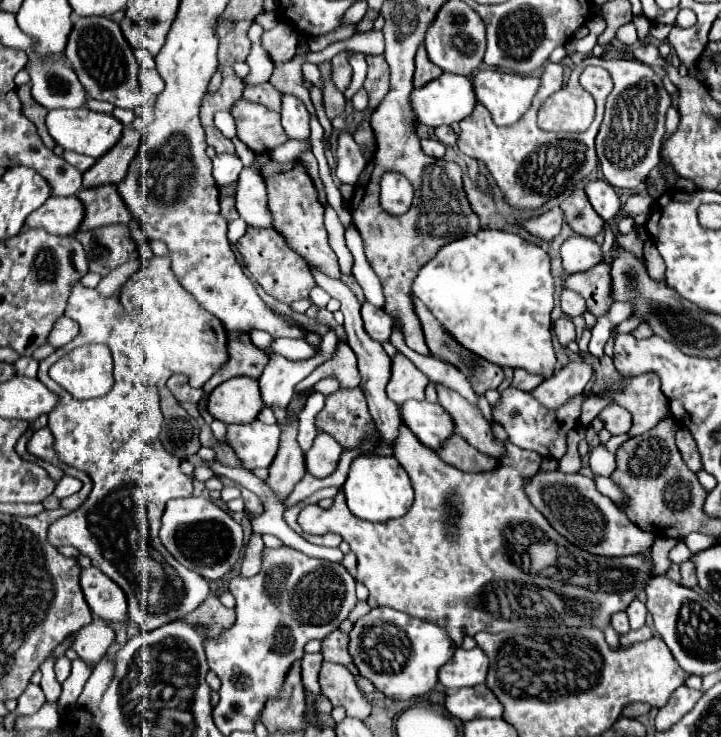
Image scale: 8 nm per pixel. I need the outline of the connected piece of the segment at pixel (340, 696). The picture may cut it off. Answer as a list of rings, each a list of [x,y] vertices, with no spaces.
[[[324,662],[318,682],[320,682],[320,692],[332,702],[332,706],[342,706],[346,710],[346,716],[358,720],[370,716],[372,704],[360,692],[352,672],[346,666]]]

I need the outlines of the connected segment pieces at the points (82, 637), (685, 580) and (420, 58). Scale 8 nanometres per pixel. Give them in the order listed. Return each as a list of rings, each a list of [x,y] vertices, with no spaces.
[[[94,618],[94,622],[88,628],[82,628],[80,632],[74,634],[70,648],[78,652],[78,656],[90,664],[90,668],[94,668],[94,664],[98,664],[106,654],[106,648],[112,644],[112,640],[114,630],[108,628],[104,620]]]
[[[688,562],[680,564],[680,572],[682,572],[680,584],[686,584],[686,586],[690,586],[690,588],[694,588],[694,586],[698,584],[698,580],[696,580],[696,570],[694,570]]]
[[[424,46],[418,48],[416,52],[416,74],[414,74],[414,88],[422,88],[424,84],[428,84],[430,80],[436,80],[442,74],[442,68],[438,68],[436,64],[430,64]]]

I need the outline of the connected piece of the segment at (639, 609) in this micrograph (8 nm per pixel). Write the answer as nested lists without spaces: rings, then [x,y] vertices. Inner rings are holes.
[[[638,598],[632,600],[632,604],[626,608],[626,614],[628,614],[628,618],[630,618],[632,630],[638,630],[638,628],[644,626],[644,622],[646,622],[646,606],[644,606],[644,602],[640,602]]]

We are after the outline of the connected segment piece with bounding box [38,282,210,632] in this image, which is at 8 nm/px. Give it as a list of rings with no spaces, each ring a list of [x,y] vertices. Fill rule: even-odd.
[[[74,282],[64,316],[78,322],[80,332],[72,342],[40,362],[38,380],[62,396],[62,404],[48,416],[58,460],[86,472],[94,488],[78,510],[58,518],[48,528],[48,542],[54,548],[74,546],[90,556],[92,564],[124,590],[130,620],[134,620],[142,632],[152,632],[168,622],[184,618],[210,594],[208,582],[182,566],[162,546],[158,536],[166,502],[192,496],[192,478],[182,474],[180,458],[170,454],[160,442],[160,422],[164,418],[158,404],[156,378],[144,370],[144,338],[136,314],[126,312],[116,296],[104,298],[82,282]],[[84,344],[106,344],[112,350],[114,386],[106,396],[76,400],[48,376],[48,368],[58,358]],[[116,496],[122,496],[122,502],[130,498],[134,502],[134,514],[148,524],[144,544],[120,544],[120,554],[116,544]]]

